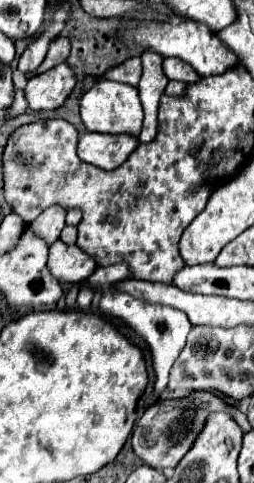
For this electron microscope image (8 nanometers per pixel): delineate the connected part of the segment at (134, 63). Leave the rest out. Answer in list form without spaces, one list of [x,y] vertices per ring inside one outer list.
[[[132,57],[126,63],[114,67],[114,71],[110,69],[106,73],[106,79],[120,81],[120,83],[128,83],[128,85],[134,85],[134,87],[138,85],[140,77],[142,77],[142,61],[140,61],[140,57]]]

